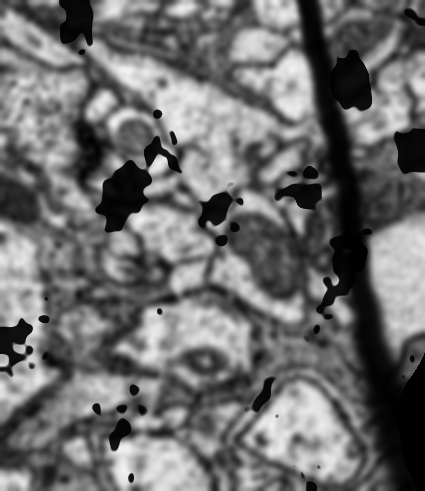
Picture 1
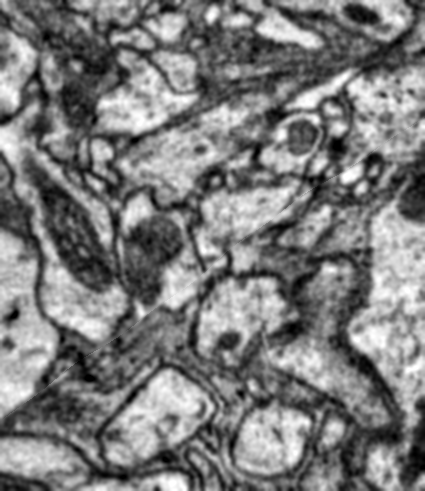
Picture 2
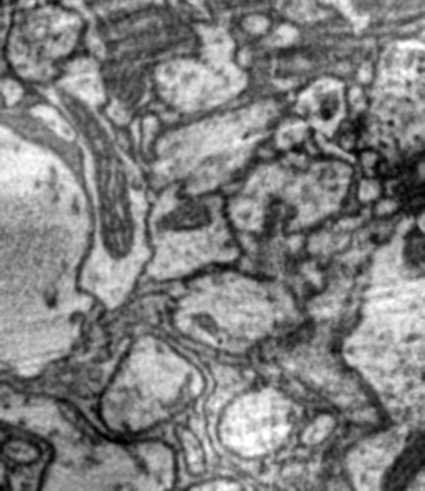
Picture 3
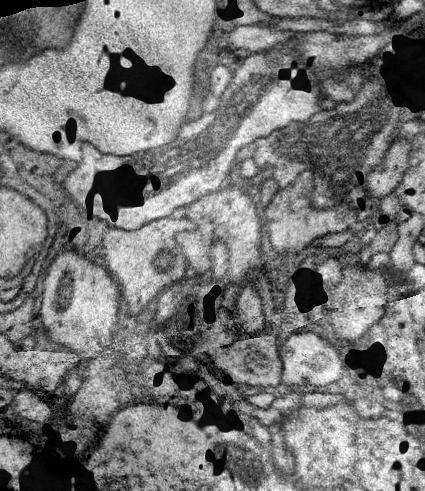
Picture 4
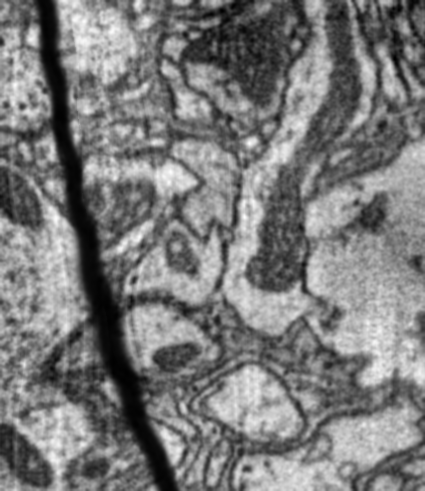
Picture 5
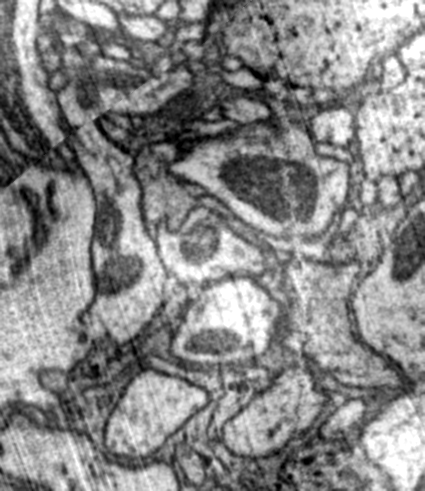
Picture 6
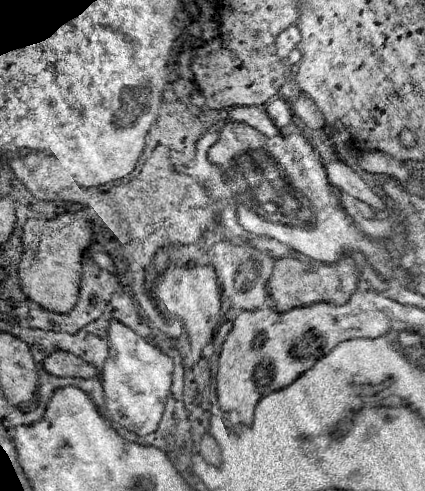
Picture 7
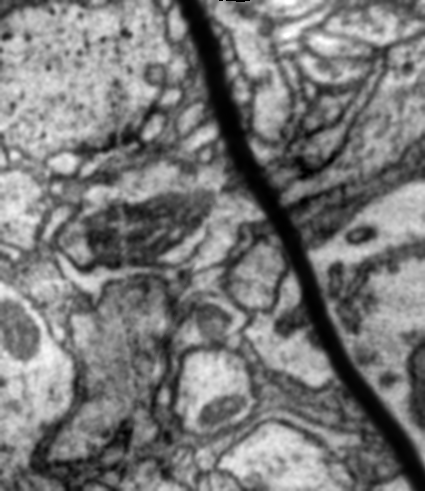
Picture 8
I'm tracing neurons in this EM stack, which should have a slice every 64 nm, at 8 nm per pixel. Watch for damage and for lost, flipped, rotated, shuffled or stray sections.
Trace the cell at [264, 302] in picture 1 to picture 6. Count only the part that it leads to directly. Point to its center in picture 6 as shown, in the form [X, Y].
[206, 250]

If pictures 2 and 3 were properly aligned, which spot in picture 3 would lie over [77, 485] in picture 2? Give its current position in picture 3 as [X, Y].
[84, 446]

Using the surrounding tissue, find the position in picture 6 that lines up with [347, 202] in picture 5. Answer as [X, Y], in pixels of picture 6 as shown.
[61, 204]

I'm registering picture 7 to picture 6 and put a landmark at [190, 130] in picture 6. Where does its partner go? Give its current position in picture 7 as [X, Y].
[354, 226]

